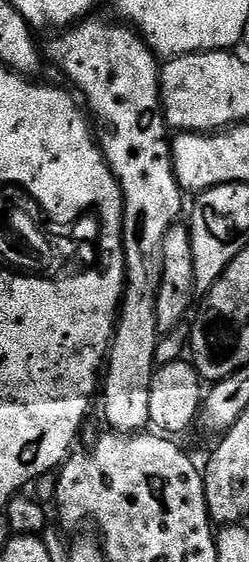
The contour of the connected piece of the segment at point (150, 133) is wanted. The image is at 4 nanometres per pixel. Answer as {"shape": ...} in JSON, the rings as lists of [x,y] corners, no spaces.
{"shape":[[[90,16],[66,29],[58,38],[43,46],[43,54],[49,58],[77,85],[76,93],[89,105],[88,113],[101,121],[99,145],[105,163],[113,169],[121,188],[121,200],[125,203],[121,221],[121,243],[125,253],[125,293],[121,295],[121,308],[117,315],[117,328],[109,343],[107,365],[103,370],[103,393],[108,429],[121,435],[136,435],[149,426],[151,416],[151,380],[155,369],[154,360],[159,331],[157,329],[157,297],[163,276],[163,240],[167,232],[178,225],[181,214],[183,191],[177,183],[173,167],[171,131],[165,124],[161,111],[161,66],[158,55],[153,53],[144,38],[132,25],[104,22],[98,16]]]}

